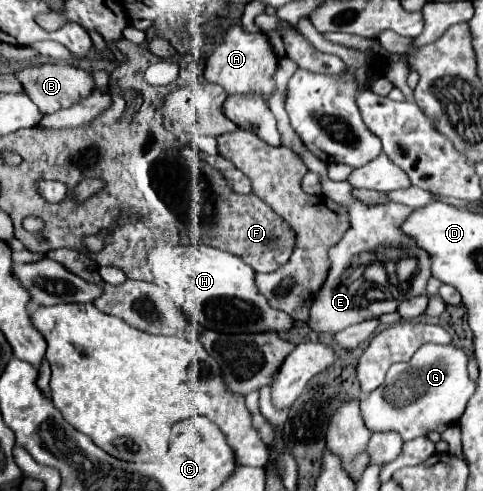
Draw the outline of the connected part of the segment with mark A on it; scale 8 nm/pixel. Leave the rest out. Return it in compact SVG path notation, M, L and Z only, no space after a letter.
M236 23L236 25L228 27L222 43L206 59L204 77L208 83L224 87L228 95L262 93L262 97L268 101L276 89L276 81L274 81L276 67L278 67L278 57L272 49L268 37L262 33L248 33L248 31L244 31L242 23Z

